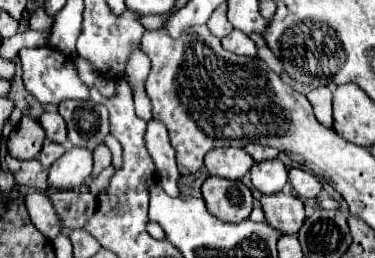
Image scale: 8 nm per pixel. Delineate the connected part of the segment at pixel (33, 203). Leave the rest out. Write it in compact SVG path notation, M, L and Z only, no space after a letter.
M30 192L24 196L26 210L34 222L34 226L50 240L54 240L60 234L60 224L56 218L56 212L52 210L52 204L48 202L48 196L44 192Z

